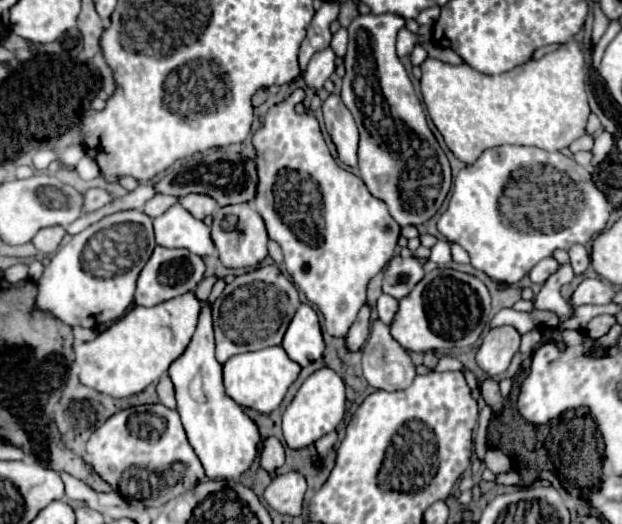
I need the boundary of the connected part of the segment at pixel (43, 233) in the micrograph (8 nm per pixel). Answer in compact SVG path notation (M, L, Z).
M46 227L46 229L40 229L34 235L32 245L42 255L50 255L50 253L54 253L60 247L60 243L64 241L64 235L66 235L66 229L64 227Z

